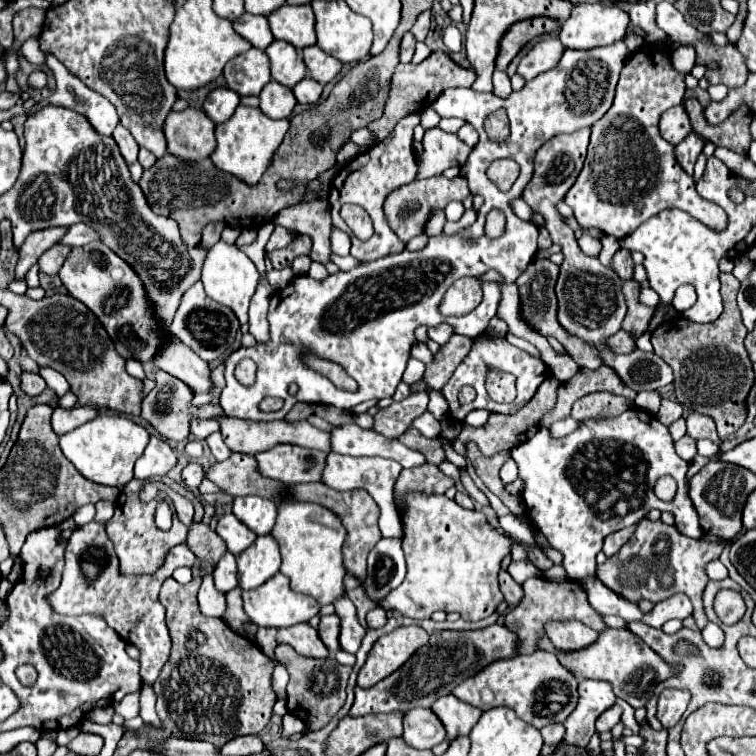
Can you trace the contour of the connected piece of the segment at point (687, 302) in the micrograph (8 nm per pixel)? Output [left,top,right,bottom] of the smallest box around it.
[673,285,695,313]

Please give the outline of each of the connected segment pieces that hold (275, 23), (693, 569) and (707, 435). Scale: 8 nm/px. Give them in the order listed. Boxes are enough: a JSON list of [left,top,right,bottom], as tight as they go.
[[267,3,317,49],[597,517,723,629],[687,413,721,445]]

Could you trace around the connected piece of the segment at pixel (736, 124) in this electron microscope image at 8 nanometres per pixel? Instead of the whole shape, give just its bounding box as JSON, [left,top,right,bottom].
[683,97,751,153]

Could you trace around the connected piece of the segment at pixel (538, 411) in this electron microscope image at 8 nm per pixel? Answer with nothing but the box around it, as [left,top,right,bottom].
[457,377,561,457]

